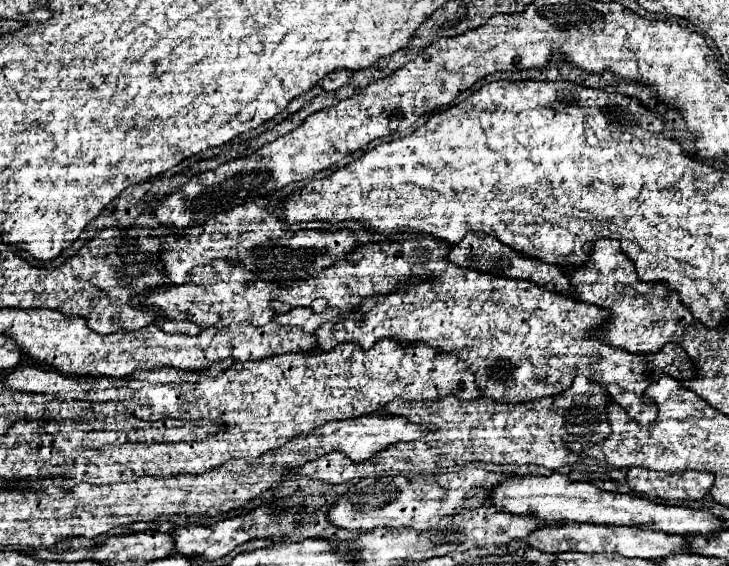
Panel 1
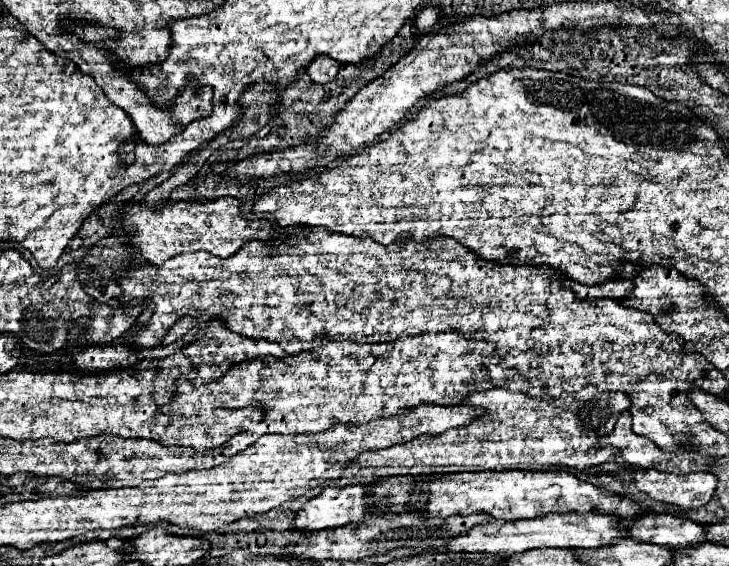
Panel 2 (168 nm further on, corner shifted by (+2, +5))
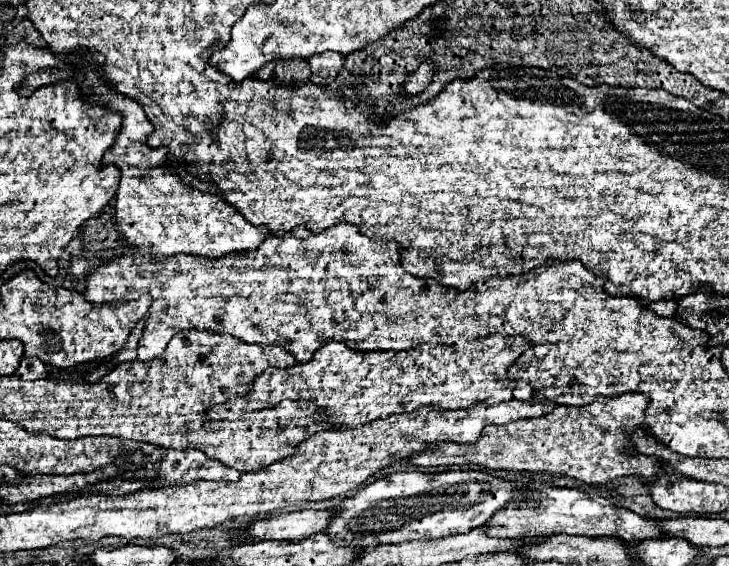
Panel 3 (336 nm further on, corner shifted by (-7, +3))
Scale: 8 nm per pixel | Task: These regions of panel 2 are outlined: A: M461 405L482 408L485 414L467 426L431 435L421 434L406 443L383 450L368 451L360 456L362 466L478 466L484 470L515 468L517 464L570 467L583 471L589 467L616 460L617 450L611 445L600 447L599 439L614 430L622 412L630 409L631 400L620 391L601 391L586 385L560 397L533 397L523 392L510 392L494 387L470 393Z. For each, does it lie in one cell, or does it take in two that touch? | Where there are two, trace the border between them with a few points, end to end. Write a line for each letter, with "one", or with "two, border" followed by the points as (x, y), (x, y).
A: one

